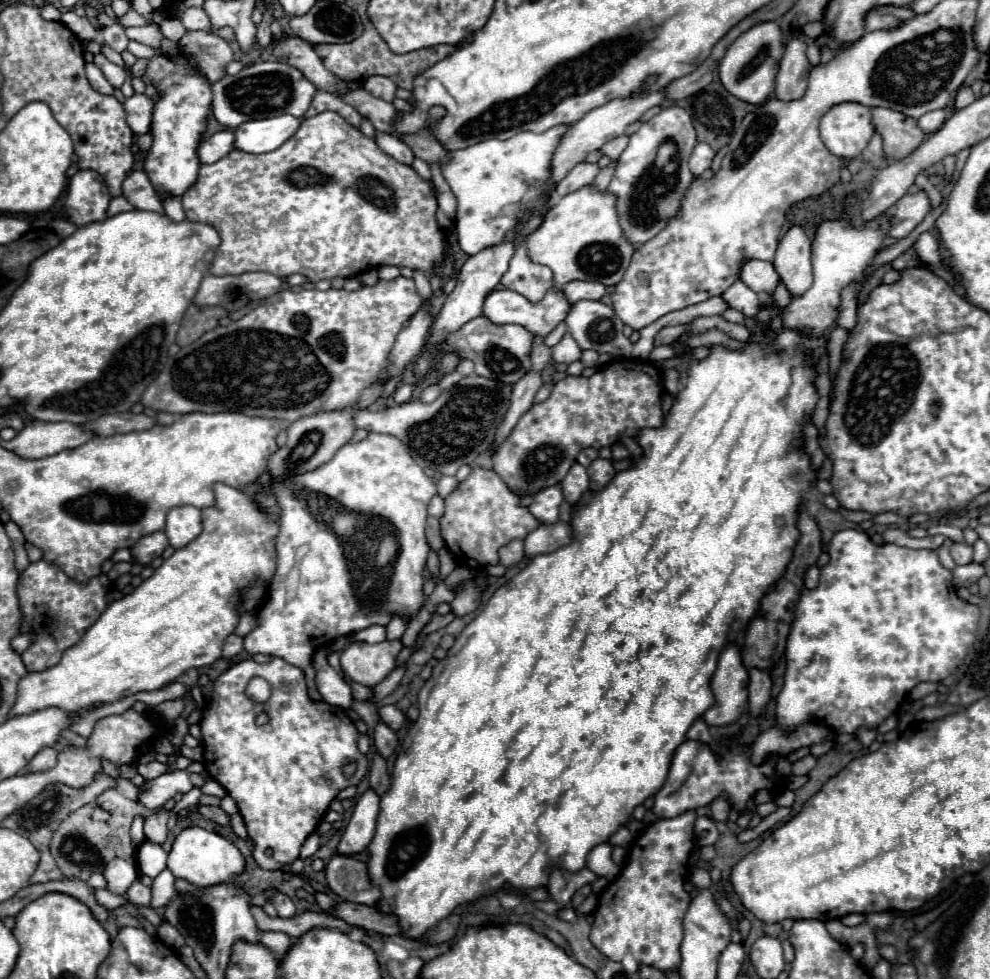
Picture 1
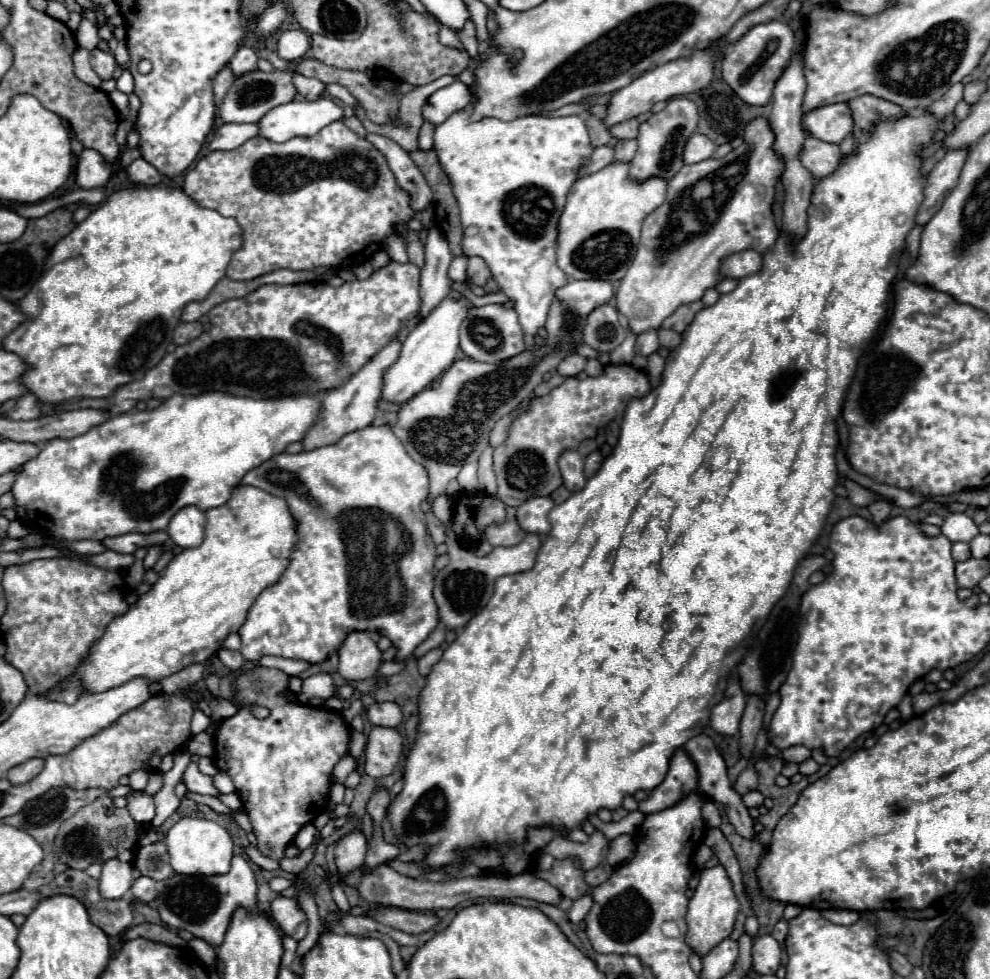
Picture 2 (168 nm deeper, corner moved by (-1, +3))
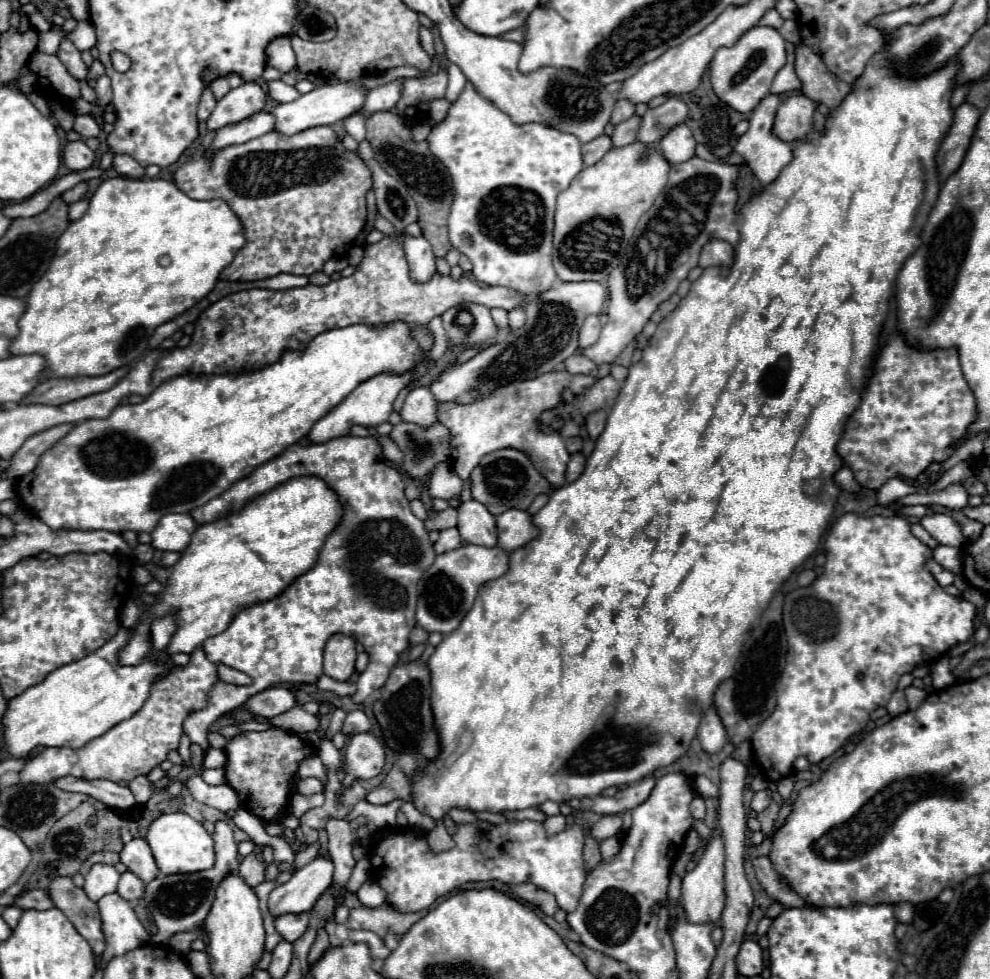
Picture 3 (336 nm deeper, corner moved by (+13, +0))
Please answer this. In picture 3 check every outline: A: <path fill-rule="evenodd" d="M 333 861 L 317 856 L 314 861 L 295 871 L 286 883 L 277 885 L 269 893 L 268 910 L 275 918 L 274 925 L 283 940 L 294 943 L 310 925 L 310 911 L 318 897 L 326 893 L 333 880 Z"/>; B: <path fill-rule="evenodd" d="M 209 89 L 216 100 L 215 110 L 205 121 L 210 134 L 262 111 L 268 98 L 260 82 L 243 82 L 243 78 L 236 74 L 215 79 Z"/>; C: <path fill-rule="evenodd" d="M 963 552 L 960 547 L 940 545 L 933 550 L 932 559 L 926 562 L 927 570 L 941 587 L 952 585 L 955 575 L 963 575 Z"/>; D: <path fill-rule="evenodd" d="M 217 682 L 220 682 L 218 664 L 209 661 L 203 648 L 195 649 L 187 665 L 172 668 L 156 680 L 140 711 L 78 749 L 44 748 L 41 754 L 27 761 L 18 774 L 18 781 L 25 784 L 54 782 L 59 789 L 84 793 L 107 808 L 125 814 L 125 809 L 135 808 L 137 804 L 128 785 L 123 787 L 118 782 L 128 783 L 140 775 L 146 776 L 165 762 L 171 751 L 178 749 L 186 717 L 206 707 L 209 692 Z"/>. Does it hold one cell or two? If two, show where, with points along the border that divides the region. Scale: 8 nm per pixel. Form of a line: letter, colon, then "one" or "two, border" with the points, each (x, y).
A: two, border (309, 912), (287, 912), (275, 918)
B: two, border (243, 82), (229, 90), (216, 100)
C: two, border (932, 559), (946, 568), (953, 576)
D: two, border (54, 782), (60, 776), (65, 775), (86, 779), (101, 778), (117, 782)

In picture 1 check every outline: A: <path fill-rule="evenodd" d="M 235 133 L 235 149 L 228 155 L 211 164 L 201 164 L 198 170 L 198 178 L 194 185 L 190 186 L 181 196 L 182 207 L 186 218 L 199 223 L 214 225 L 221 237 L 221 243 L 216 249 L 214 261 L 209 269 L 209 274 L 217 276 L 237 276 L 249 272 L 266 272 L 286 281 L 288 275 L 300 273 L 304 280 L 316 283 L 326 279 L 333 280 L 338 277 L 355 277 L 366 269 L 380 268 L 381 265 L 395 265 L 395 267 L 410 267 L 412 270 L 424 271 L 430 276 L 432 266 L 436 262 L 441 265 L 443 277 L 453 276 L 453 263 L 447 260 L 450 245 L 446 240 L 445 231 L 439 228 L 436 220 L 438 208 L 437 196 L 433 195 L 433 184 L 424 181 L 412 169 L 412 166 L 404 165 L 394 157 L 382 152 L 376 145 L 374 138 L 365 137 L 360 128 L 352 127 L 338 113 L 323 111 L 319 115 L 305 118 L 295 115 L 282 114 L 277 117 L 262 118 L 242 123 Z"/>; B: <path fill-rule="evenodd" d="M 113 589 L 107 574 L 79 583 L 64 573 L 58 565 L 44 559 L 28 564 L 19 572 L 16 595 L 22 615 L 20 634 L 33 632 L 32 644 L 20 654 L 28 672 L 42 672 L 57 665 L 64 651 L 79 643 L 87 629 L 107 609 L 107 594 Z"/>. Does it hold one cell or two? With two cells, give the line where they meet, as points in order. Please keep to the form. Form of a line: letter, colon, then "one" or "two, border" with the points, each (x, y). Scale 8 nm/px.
A: two, border (303, 118), (297, 130), (272, 150), (252, 153), (235, 149)
B: one

